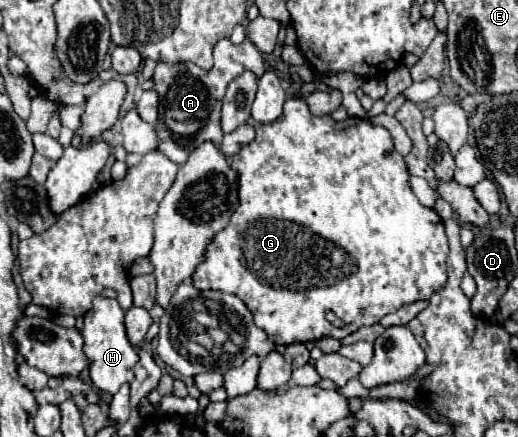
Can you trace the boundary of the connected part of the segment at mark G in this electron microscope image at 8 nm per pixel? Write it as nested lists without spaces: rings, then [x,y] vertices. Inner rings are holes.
[[[291,98],[285,102],[283,116],[277,118],[271,124],[255,124],[257,136],[253,142],[245,144],[233,158],[231,166],[239,174],[239,208],[233,212],[229,226],[219,232],[213,242],[209,244],[205,252],[205,262],[201,262],[193,274],[193,284],[197,290],[221,290],[227,294],[235,294],[245,302],[245,306],[251,310],[255,324],[267,332],[269,338],[273,338],[275,344],[295,344],[295,342],[311,342],[325,336],[331,338],[345,338],[347,334],[359,330],[361,326],[373,326],[377,324],[385,314],[391,314],[393,310],[399,310],[405,304],[413,304],[419,300],[429,300],[437,290],[445,286],[447,270],[445,260],[449,254],[445,226],[441,216],[433,208],[427,208],[419,204],[415,198],[411,186],[409,186],[409,172],[405,166],[403,156],[393,148],[391,136],[383,126],[371,124],[367,118],[347,118],[341,122],[335,122],[331,116],[313,116],[309,112],[309,106],[303,98]],[[333,312],[345,322],[345,328],[335,328],[325,314]]]

